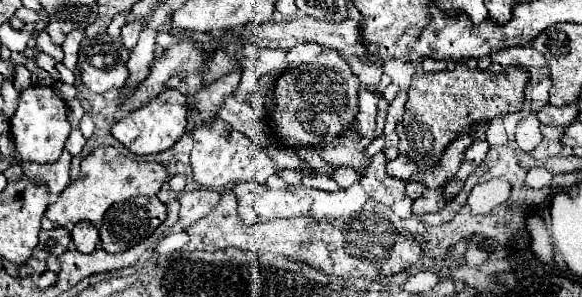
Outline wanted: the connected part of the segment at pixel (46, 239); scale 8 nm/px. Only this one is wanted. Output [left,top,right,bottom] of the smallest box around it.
[39,228,71,254]

